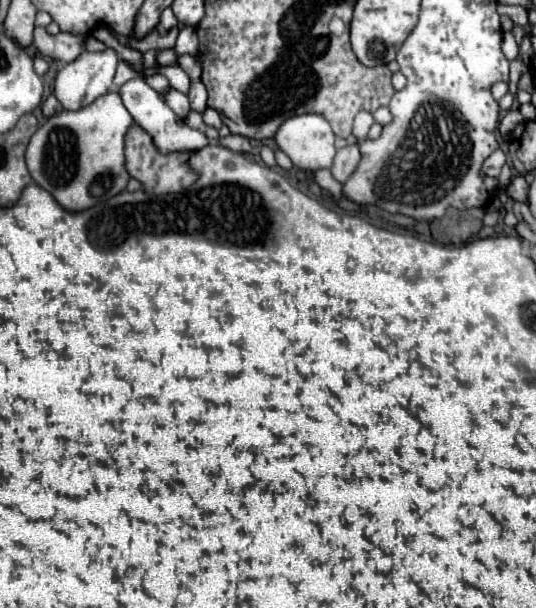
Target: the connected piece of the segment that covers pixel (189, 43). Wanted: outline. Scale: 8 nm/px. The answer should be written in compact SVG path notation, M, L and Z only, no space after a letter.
M183 26L179 36L177 36L177 44L175 44L175 52L177 54L197 54L197 32L193 26Z

